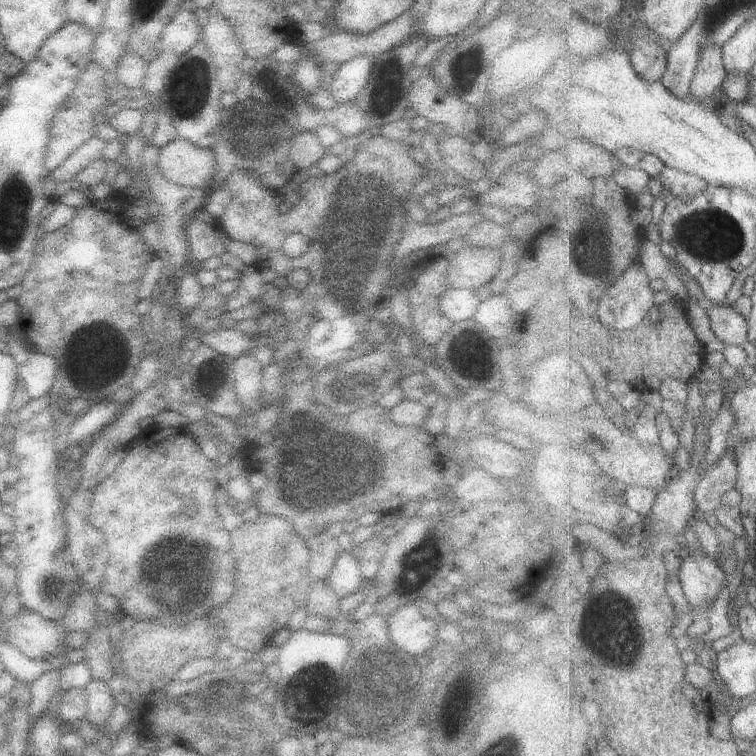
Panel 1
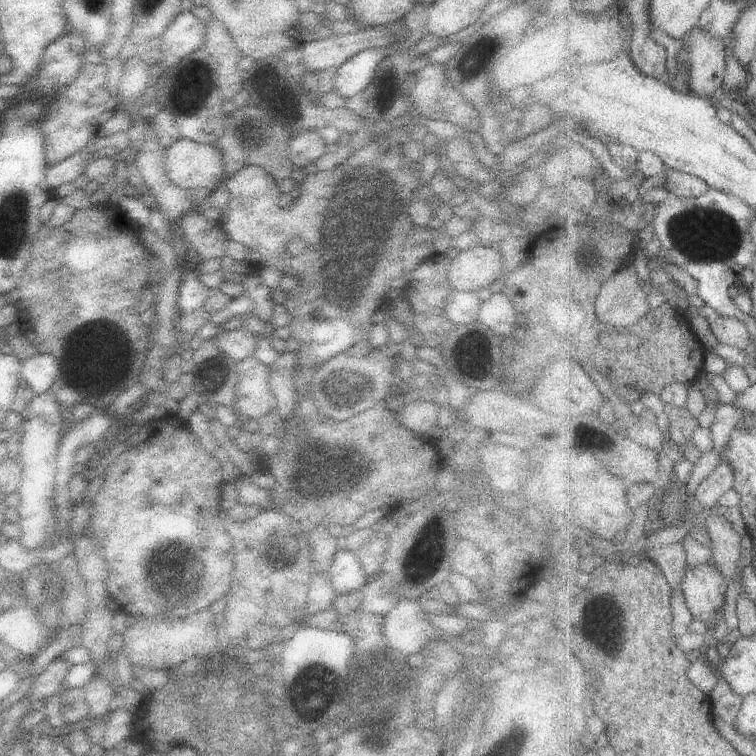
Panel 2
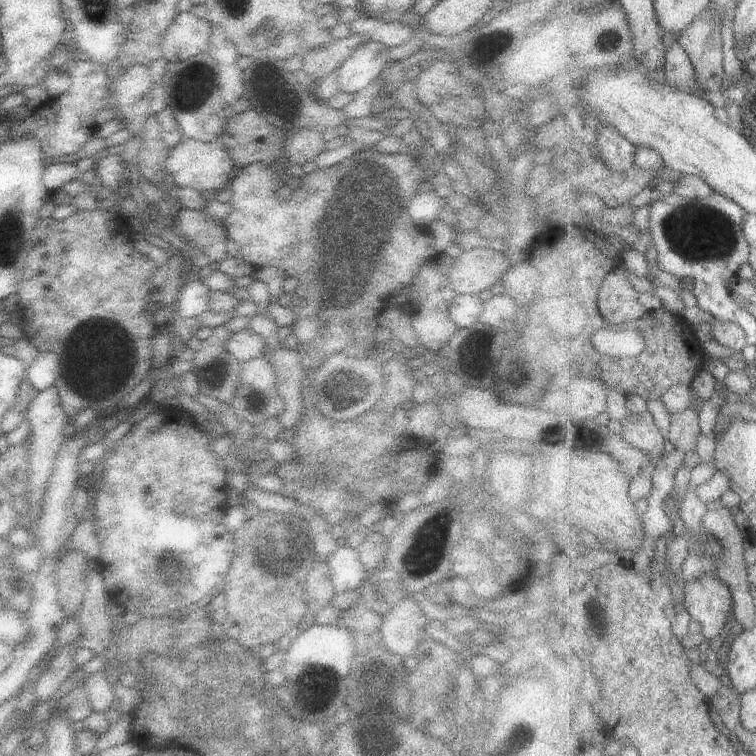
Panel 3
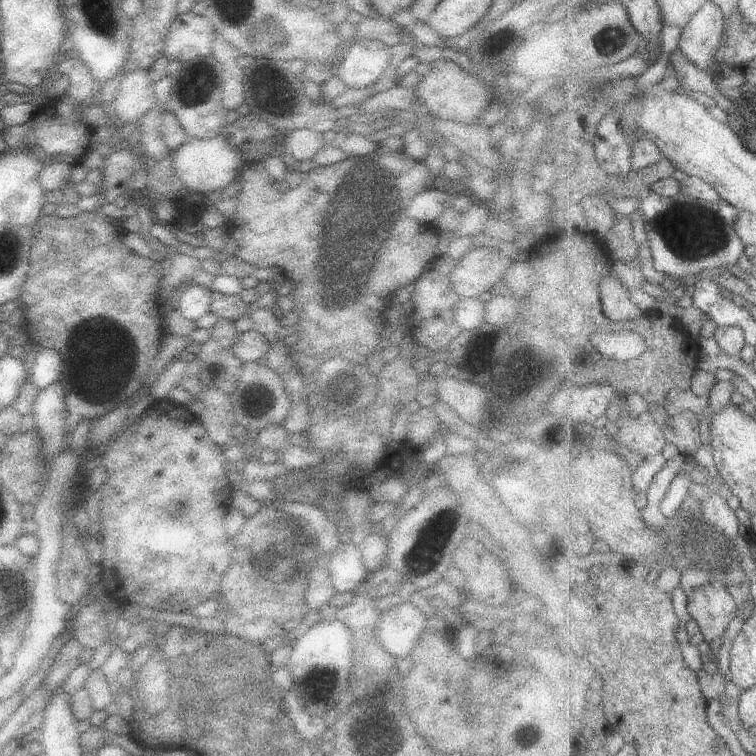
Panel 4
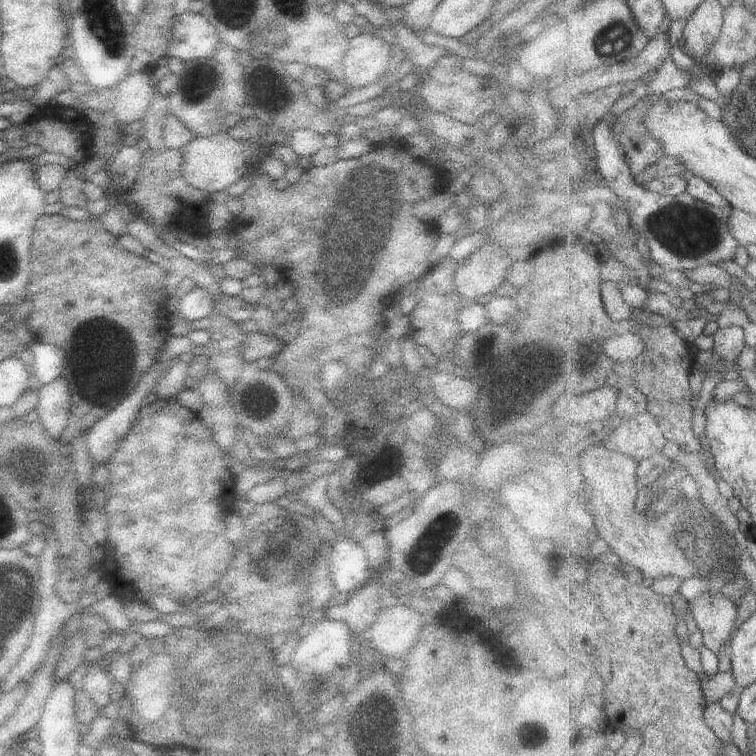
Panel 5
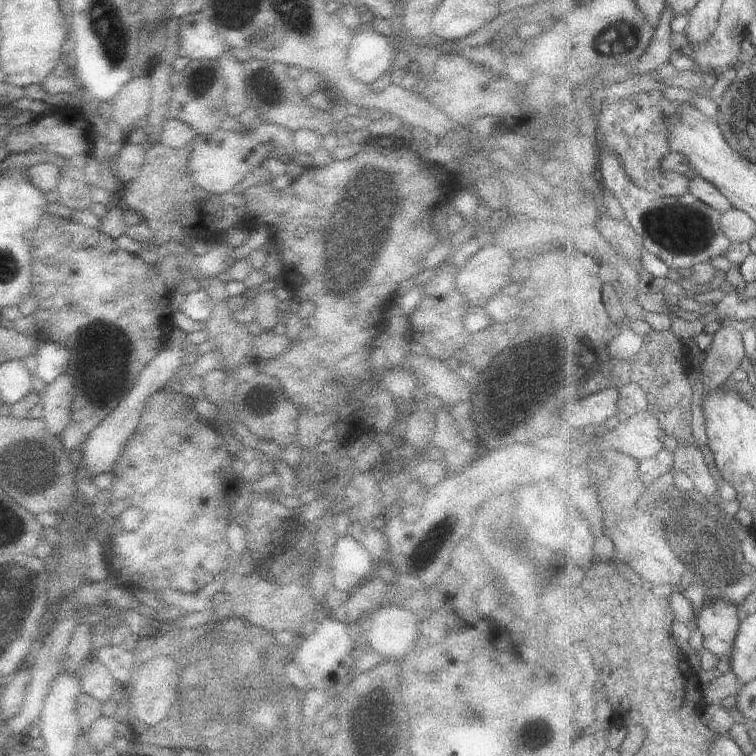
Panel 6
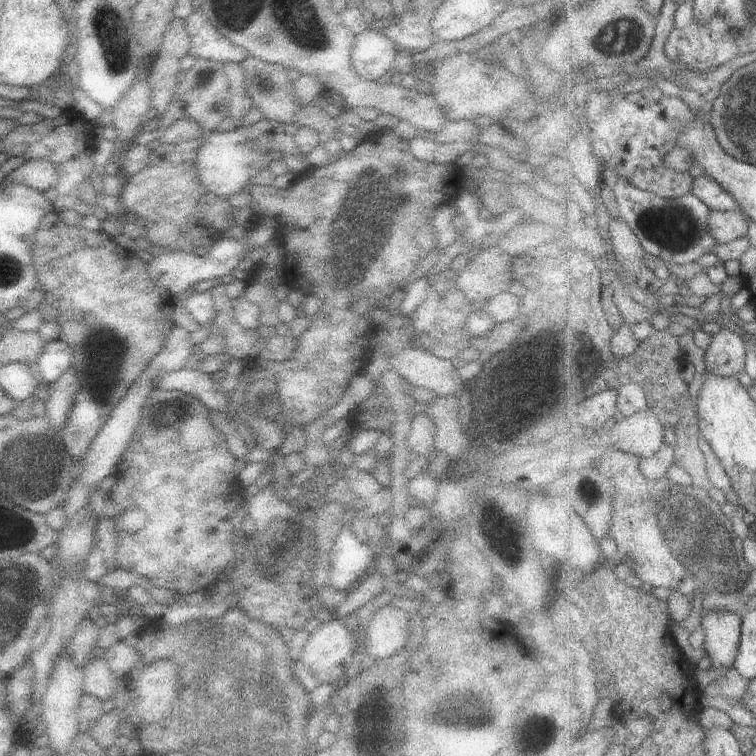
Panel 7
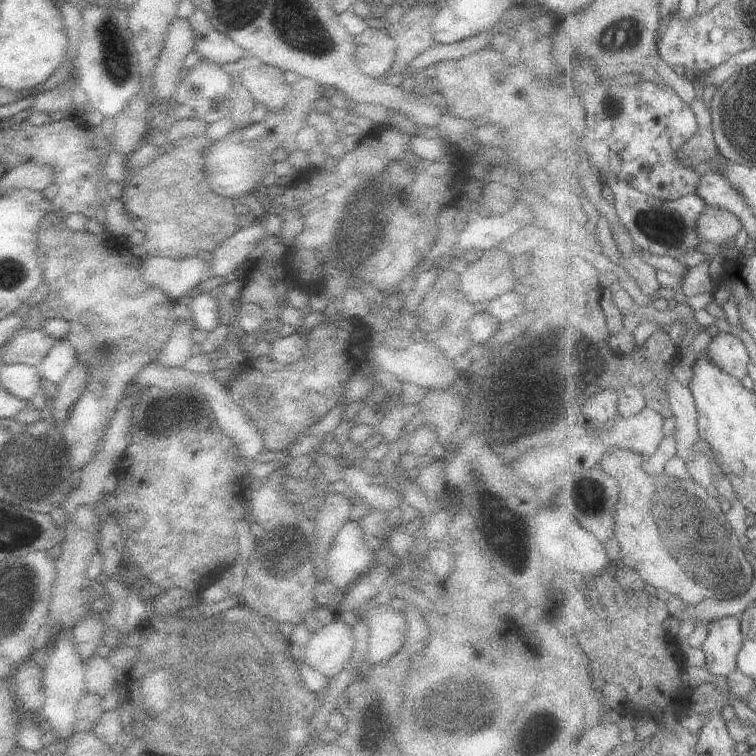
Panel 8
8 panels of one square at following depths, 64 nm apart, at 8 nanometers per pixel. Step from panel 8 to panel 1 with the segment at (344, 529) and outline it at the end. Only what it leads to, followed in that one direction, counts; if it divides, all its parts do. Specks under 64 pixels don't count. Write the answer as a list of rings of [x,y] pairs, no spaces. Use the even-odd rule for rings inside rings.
[[[347,552],[339,554],[339,558],[335,560],[335,566],[329,574],[329,584],[337,598],[349,596],[355,590],[359,590],[361,572],[359,572],[359,564],[353,560],[351,554],[347,554]]]

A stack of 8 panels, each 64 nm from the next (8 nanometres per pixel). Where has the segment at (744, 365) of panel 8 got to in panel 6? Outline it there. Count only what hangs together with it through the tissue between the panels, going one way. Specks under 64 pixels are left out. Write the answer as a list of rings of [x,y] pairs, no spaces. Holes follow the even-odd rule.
[[[741,325],[721,326],[713,335],[714,341],[701,366],[703,400],[714,389],[729,381],[746,356],[744,333]]]

